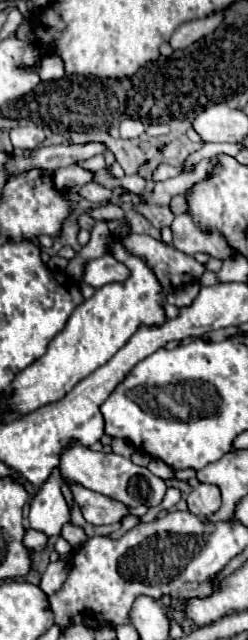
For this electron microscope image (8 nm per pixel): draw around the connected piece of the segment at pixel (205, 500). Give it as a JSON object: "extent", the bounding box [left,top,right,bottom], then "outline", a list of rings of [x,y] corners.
{"extent":[187,483,221,517],"outline":[[[201,483],[187,497],[187,505],[189,505],[189,511],[197,517],[205,517],[205,515],[215,513],[221,507],[219,487],[211,485],[211,483]]]}

